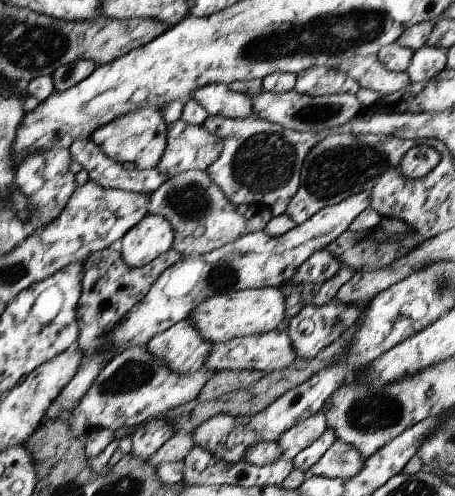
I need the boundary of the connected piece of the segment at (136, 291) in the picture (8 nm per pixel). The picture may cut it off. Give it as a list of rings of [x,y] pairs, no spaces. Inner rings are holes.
[[[111,246],[90,254],[84,260],[82,293],[76,312],[80,326],[77,344],[81,347],[84,359],[77,374],[45,411],[44,420],[61,419],[67,422],[70,413],[78,405],[87,390],[91,388],[93,381],[102,371],[102,368],[113,358],[110,356],[110,351],[102,346],[110,330],[125,316],[127,311],[130,311],[130,308],[133,308],[135,304],[140,303],[146,297],[149,289],[155,284],[159,276],[182,257],[182,254],[171,247],[165,254],[160,254],[149,264],[131,268],[125,264],[118,247]]]

